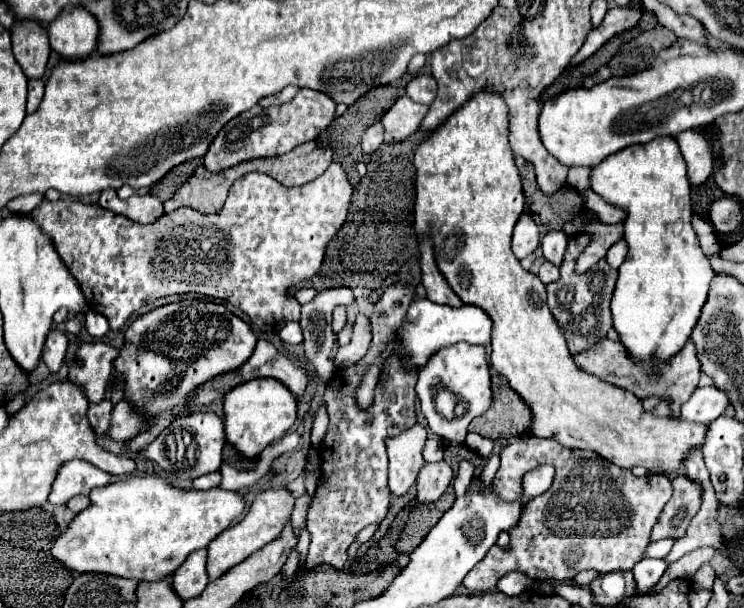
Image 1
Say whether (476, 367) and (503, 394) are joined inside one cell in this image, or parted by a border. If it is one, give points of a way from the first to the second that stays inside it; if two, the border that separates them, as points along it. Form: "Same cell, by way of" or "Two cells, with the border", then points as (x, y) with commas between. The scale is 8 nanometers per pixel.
Two cells, with the border (469, 431), (470, 424), (476, 418), (478, 418), (479, 415), (485, 414), (492, 405), (493, 392), (491, 389), (491, 377)

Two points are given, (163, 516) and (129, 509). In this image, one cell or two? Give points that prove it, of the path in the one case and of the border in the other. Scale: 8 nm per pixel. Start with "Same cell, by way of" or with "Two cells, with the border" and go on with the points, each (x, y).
Same cell, by way of (147, 517)

